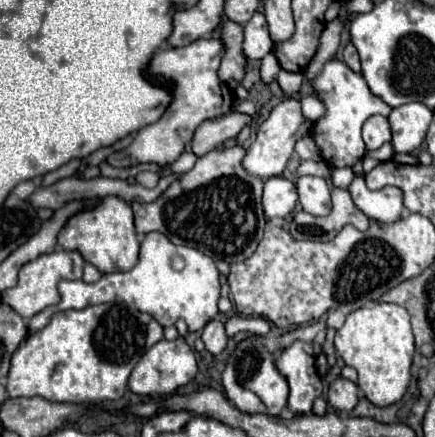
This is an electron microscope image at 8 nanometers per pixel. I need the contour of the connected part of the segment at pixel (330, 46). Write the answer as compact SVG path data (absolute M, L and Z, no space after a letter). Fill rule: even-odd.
M337 17L335 21L331 21L331 23L325 25L325 29L321 33L321 41L319 41L317 53L315 53L315 57L311 59L311 63L307 67L307 79L313 79L321 71L323 63L335 55L335 51L339 47L341 29L343 29L343 19L341 17Z

